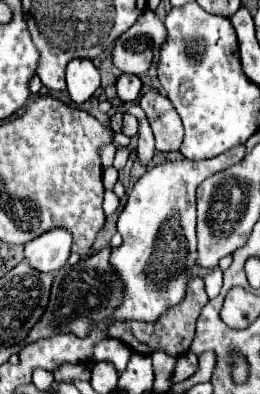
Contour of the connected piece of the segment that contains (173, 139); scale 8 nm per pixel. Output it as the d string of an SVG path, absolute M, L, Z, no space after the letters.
M149 91L139 99L139 105L145 111L147 121L153 129L155 149L163 151L163 153L177 151L181 147L183 127L181 127L181 119L179 119L177 111L169 103L169 99L157 91Z

